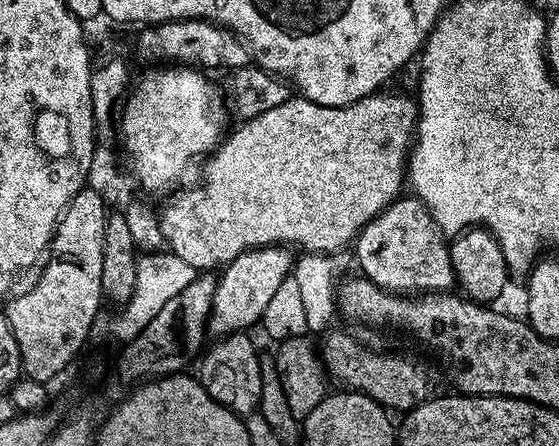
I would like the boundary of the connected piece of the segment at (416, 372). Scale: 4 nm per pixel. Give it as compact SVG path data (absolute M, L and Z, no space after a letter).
M336 330L324 335L325 347L322 345L319 350L319 357L332 381L334 378L342 382L340 385L350 391L361 391L378 405L393 412L408 412L430 397L429 374L423 363L413 358L404 358L401 354L380 354L377 350L368 350L351 335Z

